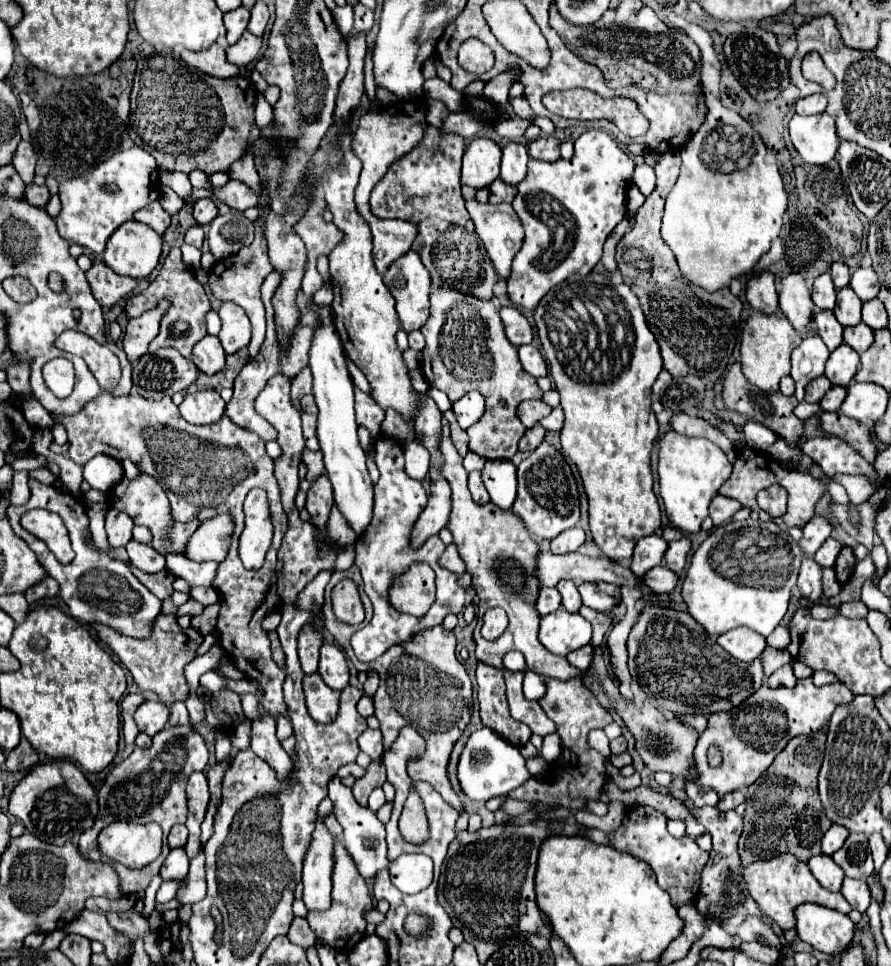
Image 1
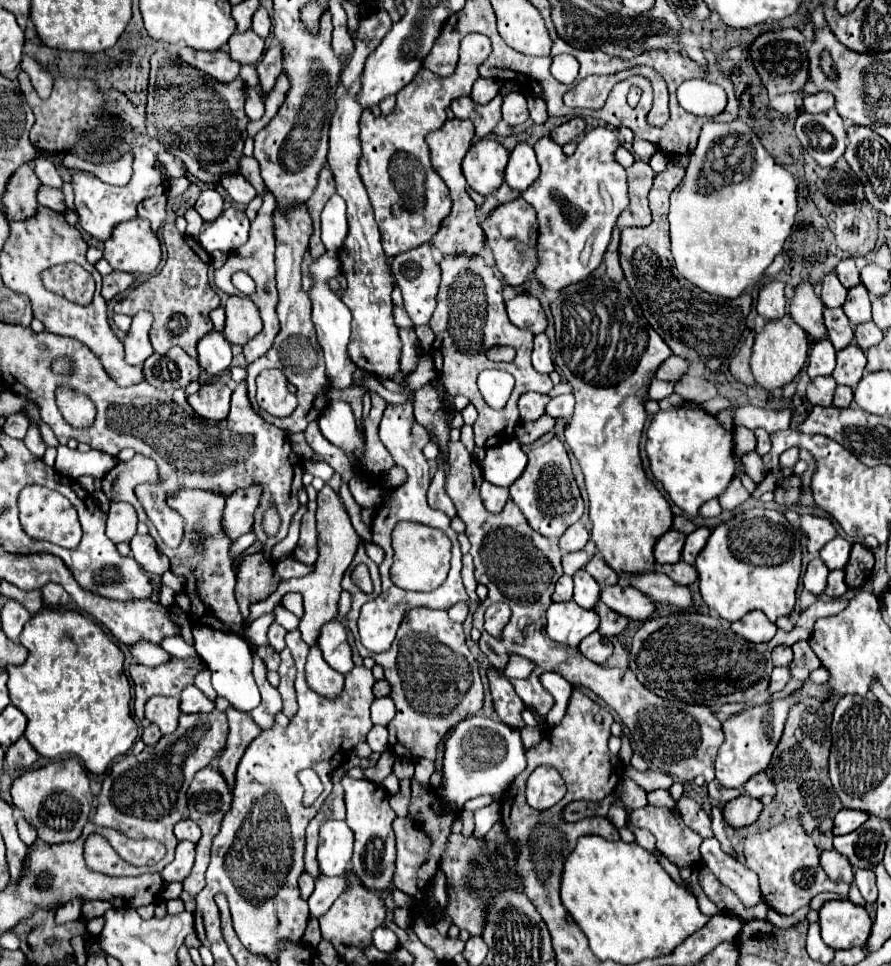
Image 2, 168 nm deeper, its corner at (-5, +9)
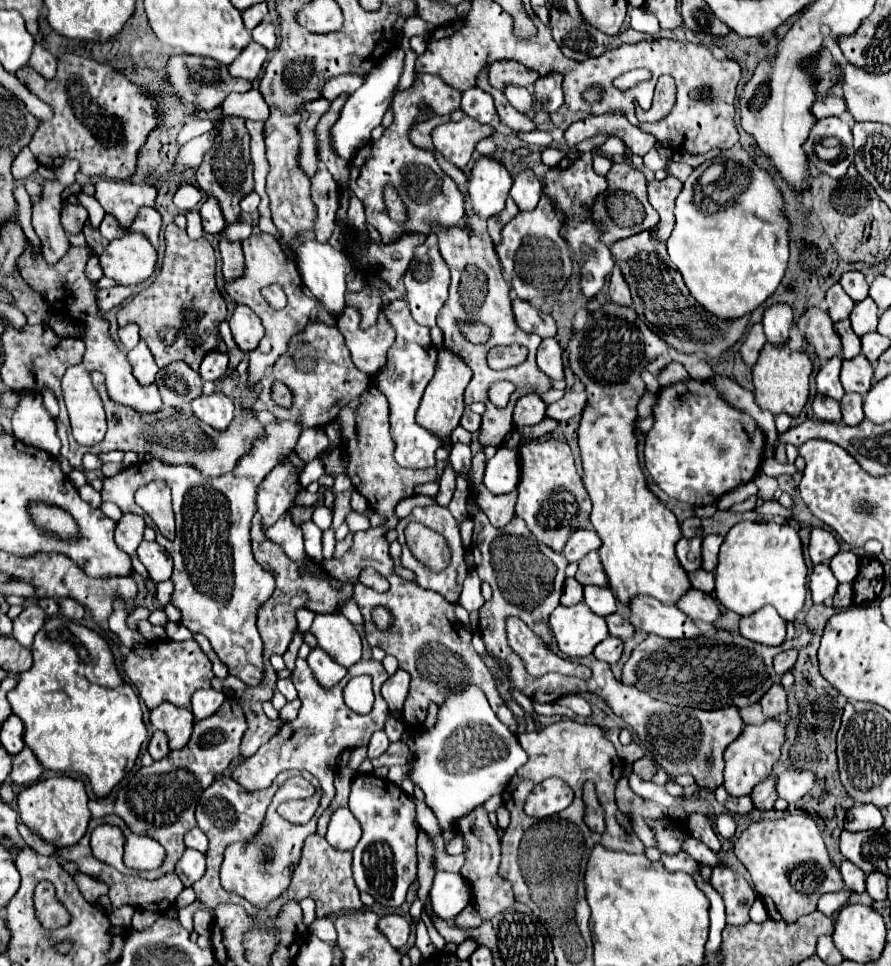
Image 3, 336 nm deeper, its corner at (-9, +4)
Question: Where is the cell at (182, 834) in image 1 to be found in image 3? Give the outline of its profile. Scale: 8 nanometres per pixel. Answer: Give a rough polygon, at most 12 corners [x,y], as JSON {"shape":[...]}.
{"shape":[[195,827],[185,833],[185,845],[207,851],[205,833]]}

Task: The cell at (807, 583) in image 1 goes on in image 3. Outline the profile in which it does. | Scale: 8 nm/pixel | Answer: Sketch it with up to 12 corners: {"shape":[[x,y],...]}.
{"shape":[[815,565],[809,577],[813,603],[831,599],[839,581],[829,565]]}

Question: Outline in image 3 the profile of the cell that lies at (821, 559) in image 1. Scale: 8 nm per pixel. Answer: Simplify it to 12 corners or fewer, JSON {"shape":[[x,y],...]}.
{"shape":[[839,551],[829,567],[839,583],[851,583],[859,571],[853,551]]}

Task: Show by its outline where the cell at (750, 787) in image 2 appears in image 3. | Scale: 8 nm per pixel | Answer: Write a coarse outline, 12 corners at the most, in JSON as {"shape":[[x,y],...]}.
{"shape":[[809,771],[775,773],[775,791],[795,803],[813,785]]}

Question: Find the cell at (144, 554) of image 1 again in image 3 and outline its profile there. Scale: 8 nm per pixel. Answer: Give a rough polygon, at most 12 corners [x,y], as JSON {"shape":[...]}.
{"shape":[[143,541],[139,561],[149,577],[167,581],[173,561],[157,543]]}

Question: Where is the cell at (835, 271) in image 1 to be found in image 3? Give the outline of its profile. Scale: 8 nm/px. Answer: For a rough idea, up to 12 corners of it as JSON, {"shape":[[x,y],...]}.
{"shape":[[861,271],[841,275],[843,289],[853,301],[867,297],[869,285]]}

